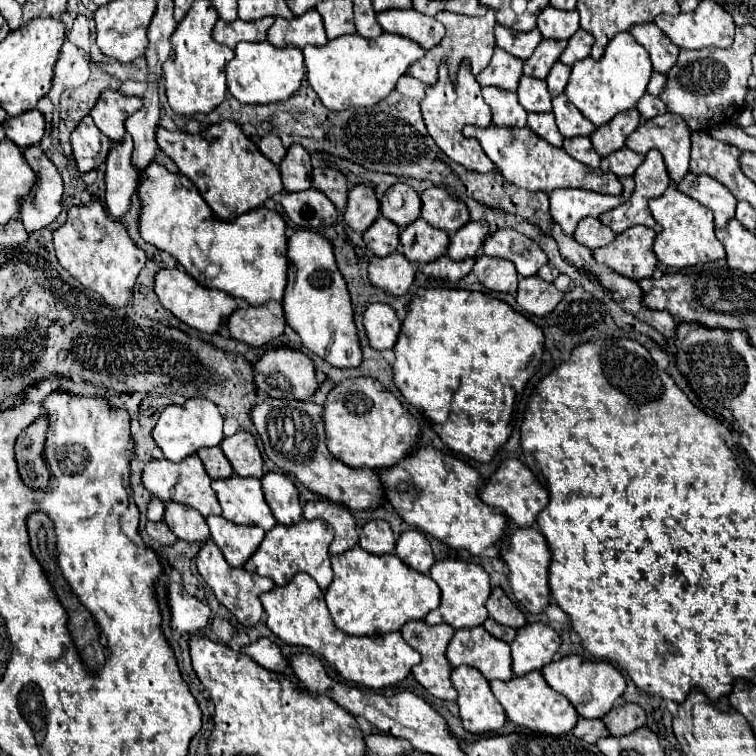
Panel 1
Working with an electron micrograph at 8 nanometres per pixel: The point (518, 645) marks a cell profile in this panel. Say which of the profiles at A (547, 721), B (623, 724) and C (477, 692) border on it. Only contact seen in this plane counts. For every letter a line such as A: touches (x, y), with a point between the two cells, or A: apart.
A: touches (527, 672)
B: apart
C: apart

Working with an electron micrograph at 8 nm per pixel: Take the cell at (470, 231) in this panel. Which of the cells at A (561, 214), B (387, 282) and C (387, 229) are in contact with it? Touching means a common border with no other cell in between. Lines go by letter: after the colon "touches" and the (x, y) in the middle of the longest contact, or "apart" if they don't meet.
A: apart
B: apart
C: apart

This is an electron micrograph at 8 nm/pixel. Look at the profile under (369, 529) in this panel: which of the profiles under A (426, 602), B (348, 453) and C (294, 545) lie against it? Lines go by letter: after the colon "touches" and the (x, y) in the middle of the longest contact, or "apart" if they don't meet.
A: touches (373, 552)
B: apart
C: apart

